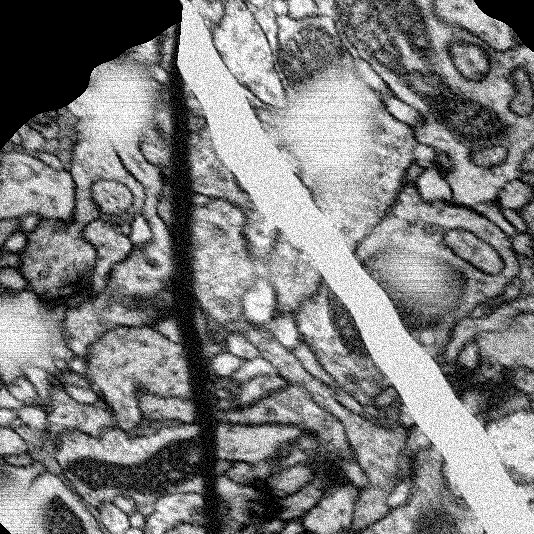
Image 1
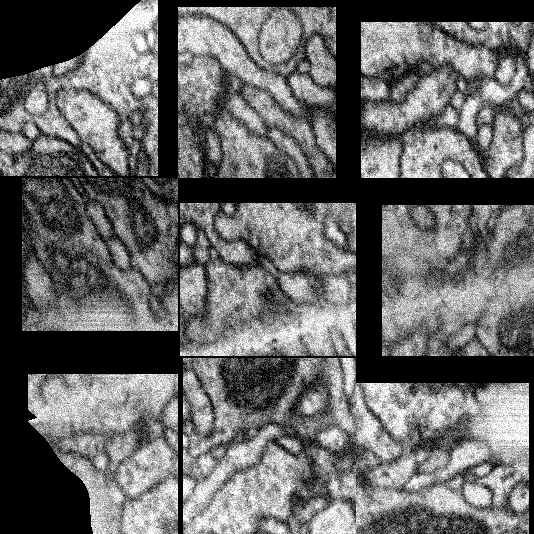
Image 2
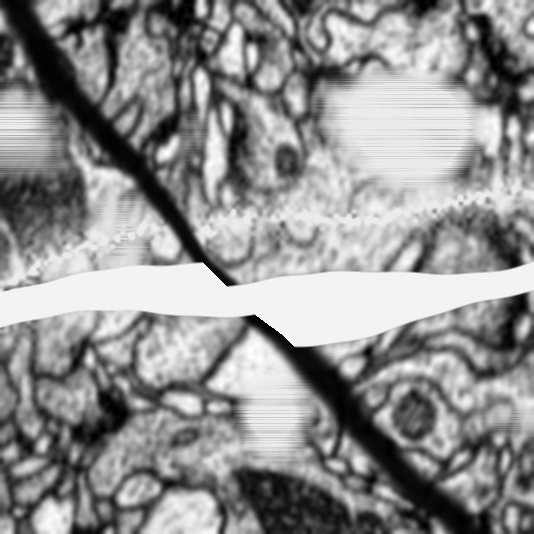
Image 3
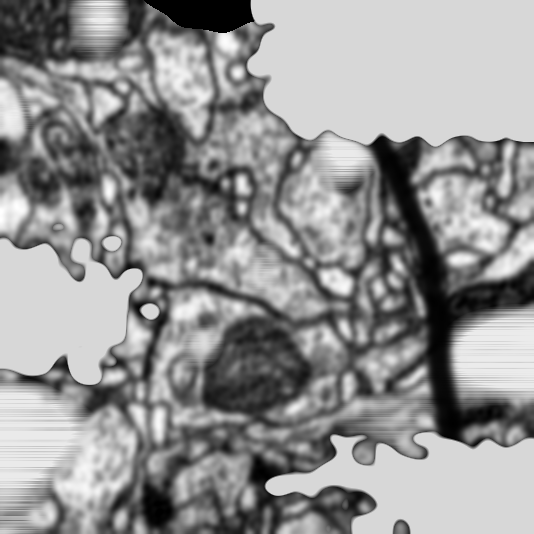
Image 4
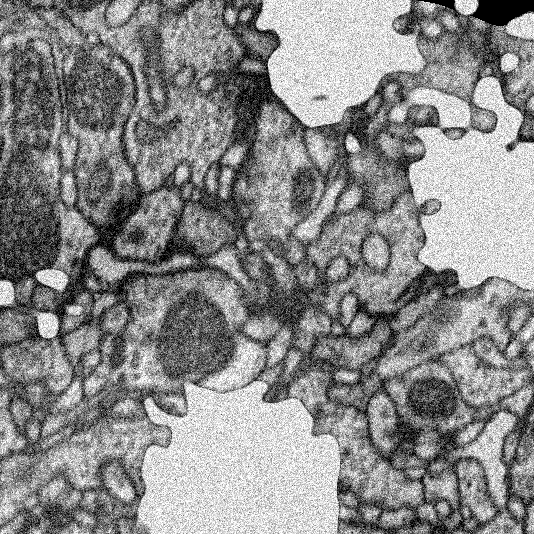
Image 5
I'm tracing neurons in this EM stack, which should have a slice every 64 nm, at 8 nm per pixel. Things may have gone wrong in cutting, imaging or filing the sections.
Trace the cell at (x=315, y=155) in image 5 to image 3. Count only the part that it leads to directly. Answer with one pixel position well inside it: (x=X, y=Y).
(x=294, y=97)

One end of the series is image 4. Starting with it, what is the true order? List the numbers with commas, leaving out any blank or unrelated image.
4, 1, 2, 5, 3

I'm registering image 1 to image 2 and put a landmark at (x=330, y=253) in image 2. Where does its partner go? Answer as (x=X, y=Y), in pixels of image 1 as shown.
(x=211, y=310)

